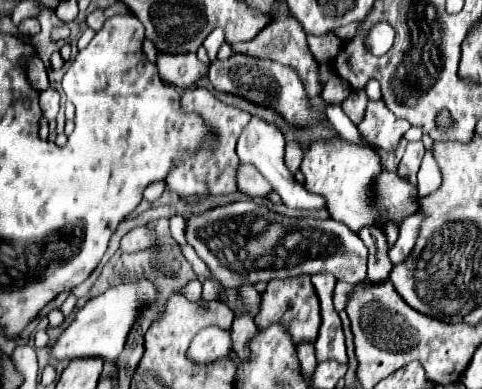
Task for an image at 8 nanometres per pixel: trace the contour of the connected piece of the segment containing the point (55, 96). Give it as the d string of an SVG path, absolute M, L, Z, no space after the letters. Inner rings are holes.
M45 89L41 91L41 99L39 99L39 105L43 109L43 115L51 121L57 117L57 111L59 111L59 93L55 89Z

